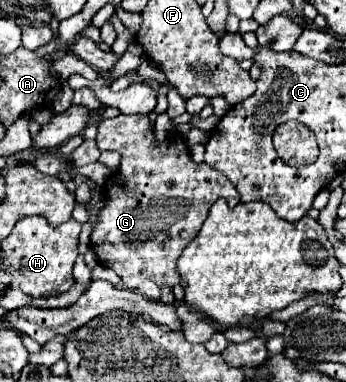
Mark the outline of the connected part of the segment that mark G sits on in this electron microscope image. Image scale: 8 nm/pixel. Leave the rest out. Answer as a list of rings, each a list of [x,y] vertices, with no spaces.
[[[120,114],[110,120],[100,120],[98,136],[96,136],[96,146],[100,150],[120,152],[122,162],[120,168],[106,178],[106,186],[102,190],[106,198],[106,206],[100,210],[100,220],[90,236],[90,244],[100,264],[106,268],[114,268],[130,290],[134,290],[144,280],[152,280],[156,284],[168,284],[168,286],[178,284],[180,274],[176,270],[176,260],[180,258],[188,242],[192,242],[192,236],[200,232],[200,226],[204,224],[212,204],[218,198],[228,200],[230,208],[234,208],[240,202],[236,188],[232,186],[232,182],[228,182],[228,178],[224,178],[224,174],[218,174],[218,170],[208,168],[204,162],[200,164],[192,162],[188,146],[184,144],[182,136],[170,134],[156,148],[152,146],[154,132],[150,132],[150,129],[151,121],[147,115]]]

